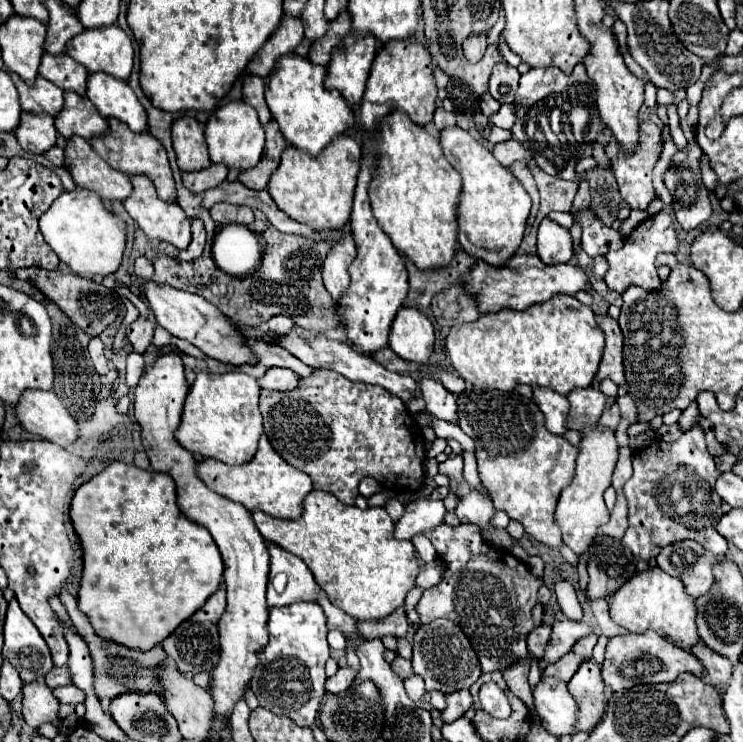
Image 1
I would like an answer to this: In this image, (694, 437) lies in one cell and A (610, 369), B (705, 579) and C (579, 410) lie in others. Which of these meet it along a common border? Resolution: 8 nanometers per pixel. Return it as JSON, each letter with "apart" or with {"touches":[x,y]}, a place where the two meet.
{"A":"apart","B":{"touches":[692,540]},"C":"apart"}

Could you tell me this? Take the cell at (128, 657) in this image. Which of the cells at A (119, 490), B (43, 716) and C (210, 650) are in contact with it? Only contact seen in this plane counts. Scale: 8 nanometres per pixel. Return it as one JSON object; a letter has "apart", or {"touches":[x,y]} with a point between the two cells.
{"A":{"touches":[105,640]},"B":"apart","C":{"touches":[163,649]}}

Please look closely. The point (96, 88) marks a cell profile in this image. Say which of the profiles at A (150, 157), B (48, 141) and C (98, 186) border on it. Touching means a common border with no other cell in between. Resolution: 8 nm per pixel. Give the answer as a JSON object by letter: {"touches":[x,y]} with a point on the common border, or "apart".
{"A":{"touches":[126,124]},"B":"apart","C":"apart"}

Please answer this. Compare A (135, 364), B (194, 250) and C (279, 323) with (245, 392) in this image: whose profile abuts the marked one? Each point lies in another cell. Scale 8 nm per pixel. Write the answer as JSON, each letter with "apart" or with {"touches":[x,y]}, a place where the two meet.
{"A":"apart","B":"apart","C":"apart"}

